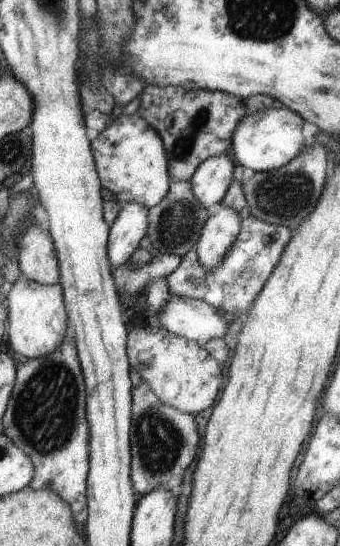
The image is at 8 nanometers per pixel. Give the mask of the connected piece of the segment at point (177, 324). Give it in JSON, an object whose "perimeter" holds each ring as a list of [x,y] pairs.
{"perimeter":[[[171,293],[158,315],[160,324],[170,334],[204,346],[212,339],[224,339],[228,321],[208,302]]]}

